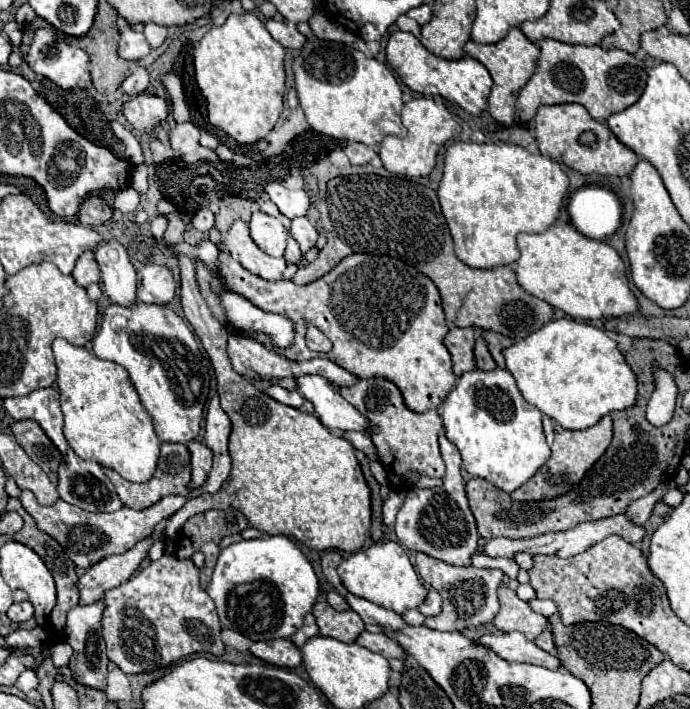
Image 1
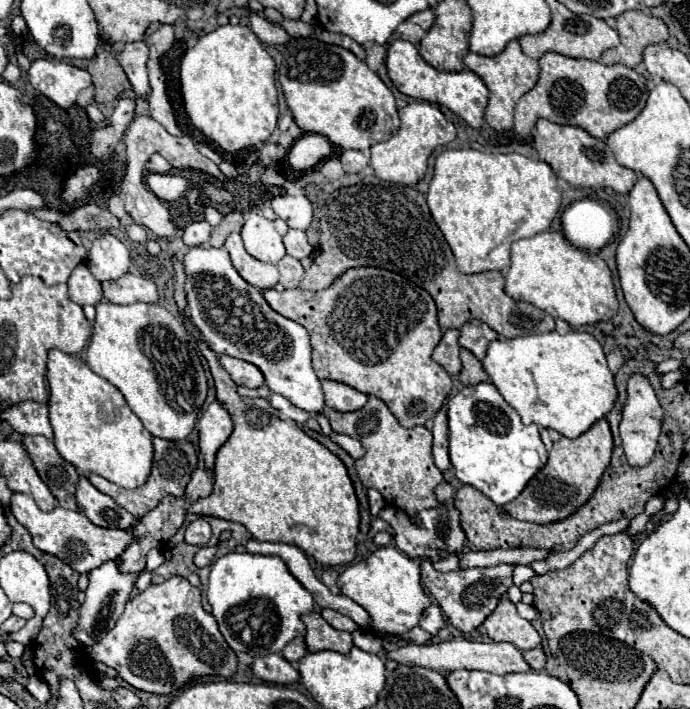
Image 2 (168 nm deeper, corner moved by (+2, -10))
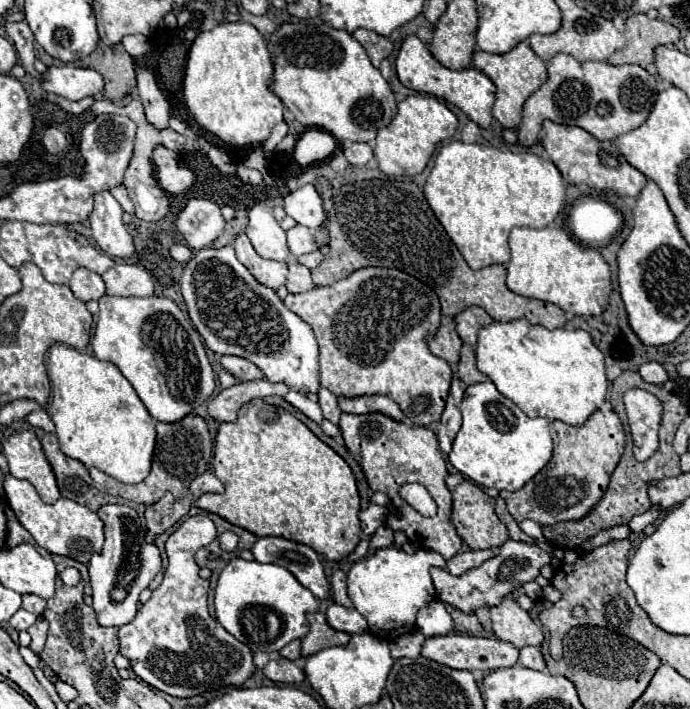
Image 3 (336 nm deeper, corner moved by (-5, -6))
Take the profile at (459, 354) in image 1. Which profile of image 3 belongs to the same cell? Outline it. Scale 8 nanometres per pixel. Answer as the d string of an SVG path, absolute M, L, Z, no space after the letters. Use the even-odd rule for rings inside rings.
M445 320L439 326L437 334L427 340L427 346L435 356L447 360L449 364L457 364L459 362L459 348L463 346L463 342L461 342L459 334L455 332L455 324L451 320Z

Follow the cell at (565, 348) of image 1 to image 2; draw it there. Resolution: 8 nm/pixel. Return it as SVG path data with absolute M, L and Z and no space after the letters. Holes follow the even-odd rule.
M556 330L548 334L520 336L520 338L500 338L488 346L488 354L482 360L484 370L490 374L492 384L500 390L504 400L520 414L524 424L540 424L544 428L552 428L566 438L578 438L588 432L594 422L602 420L618 400L618 390L614 382L614 374L606 364L606 354L600 342L588 332L574 332L560 336Z

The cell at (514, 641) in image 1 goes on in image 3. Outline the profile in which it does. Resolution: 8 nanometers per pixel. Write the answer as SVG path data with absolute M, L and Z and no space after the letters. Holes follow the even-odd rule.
M445 634L445 636L431 636L423 644L423 656L431 658L439 664L459 670L495 670L503 666L517 664L519 650L513 644L507 644L499 638L475 638L467 634Z

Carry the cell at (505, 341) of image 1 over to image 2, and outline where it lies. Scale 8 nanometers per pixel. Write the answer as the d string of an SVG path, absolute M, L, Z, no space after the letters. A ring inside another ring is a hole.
M472 320L472 322L464 324L460 328L460 332L462 332L460 334L460 346L468 348L478 360L484 360L488 344L492 340L500 340L500 336L480 320Z

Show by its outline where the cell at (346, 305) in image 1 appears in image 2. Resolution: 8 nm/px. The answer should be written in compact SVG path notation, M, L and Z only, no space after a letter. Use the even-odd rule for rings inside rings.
M350 268L320 292L308 292L302 288L278 292L270 288L262 294L272 310L288 316L308 330L312 344L312 368L320 380L338 380L364 394L378 396L404 428L426 424L438 414L448 398L452 378L438 362L432 360L432 352L442 338L436 304L426 290L408 282L400 274L382 268Z

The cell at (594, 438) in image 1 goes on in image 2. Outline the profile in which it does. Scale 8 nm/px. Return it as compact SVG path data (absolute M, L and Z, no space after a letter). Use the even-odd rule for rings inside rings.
M602 418L588 432L584 432L574 440L550 428L542 429L540 436L548 451L548 464L528 482L528 486L516 500L504 506L504 510L516 520L548 524L570 516L592 496L592 492L602 480L606 466L610 464L612 434L608 422Z

